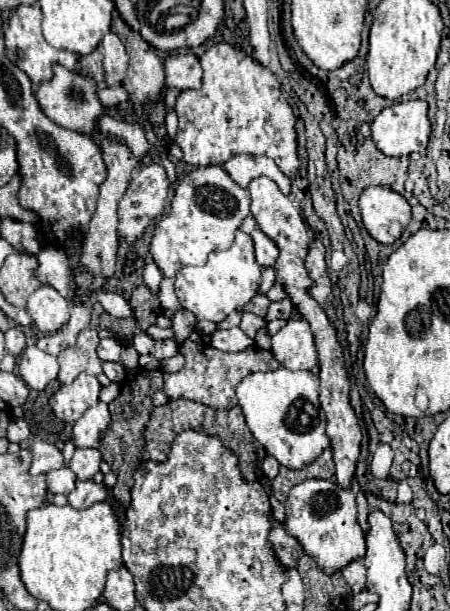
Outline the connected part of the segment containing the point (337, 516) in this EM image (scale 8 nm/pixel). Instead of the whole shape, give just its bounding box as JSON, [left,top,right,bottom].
[286,480,366,574]

